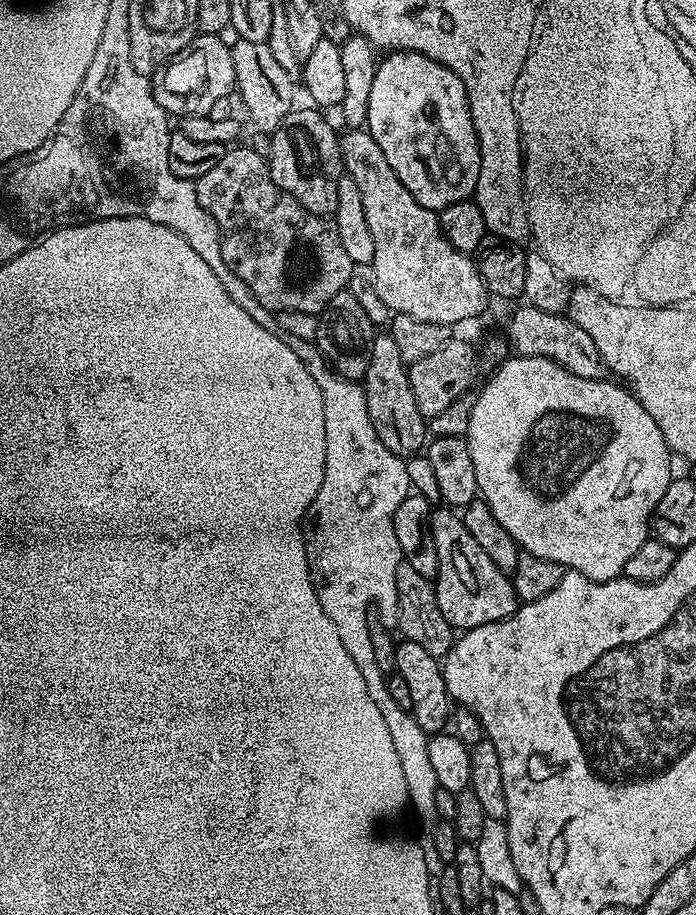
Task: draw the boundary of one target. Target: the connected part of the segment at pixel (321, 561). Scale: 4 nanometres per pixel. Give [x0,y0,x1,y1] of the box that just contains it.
[283,334,440,822]

